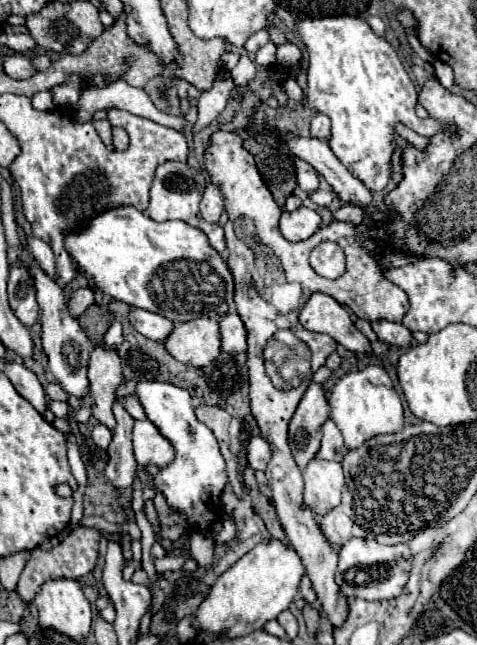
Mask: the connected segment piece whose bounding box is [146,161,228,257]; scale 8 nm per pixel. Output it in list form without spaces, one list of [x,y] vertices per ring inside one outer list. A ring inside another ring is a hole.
[[[166,161],[162,163],[158,169],[156,169],[156,177],[154,177],[154,183],[152,183],[152,189],[150,189],[150,205],[146,209],[148,217],[152,217],[154,221],[170,221],[170,219],[180,219],[180,221],[186,221],[188,225],[194,225],[198,229],[202,229],[210,243],[216,247],[216,251],[226,257],[226,243],[224,243],[224,229],[220,223],[208,223],[200,217],[200,209],[198,209],[198,203],[202,199],[202,193],[204,193],[204,187],[206,187],[206,177],[196,171],[194,167],[190,167],[188,163],[180,163],[180,161]]]

